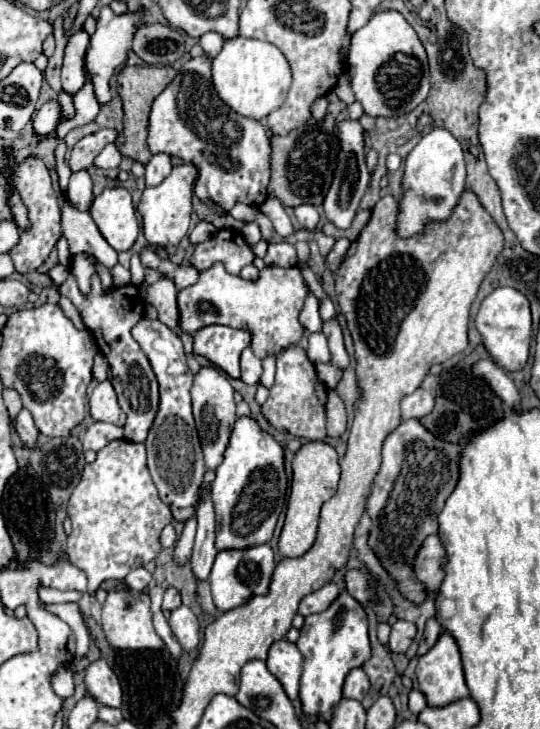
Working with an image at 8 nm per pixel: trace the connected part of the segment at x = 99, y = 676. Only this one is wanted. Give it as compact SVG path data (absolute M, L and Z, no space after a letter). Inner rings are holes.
M96 659L90 663L86 671L86 687L88 687L88 693L98 703L108 707L120 707L122 703L120 681L104 659Z

